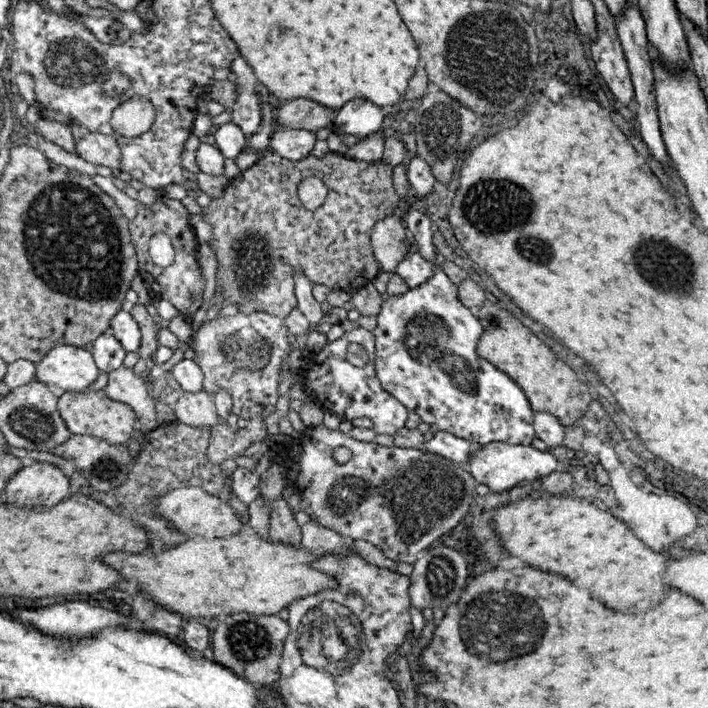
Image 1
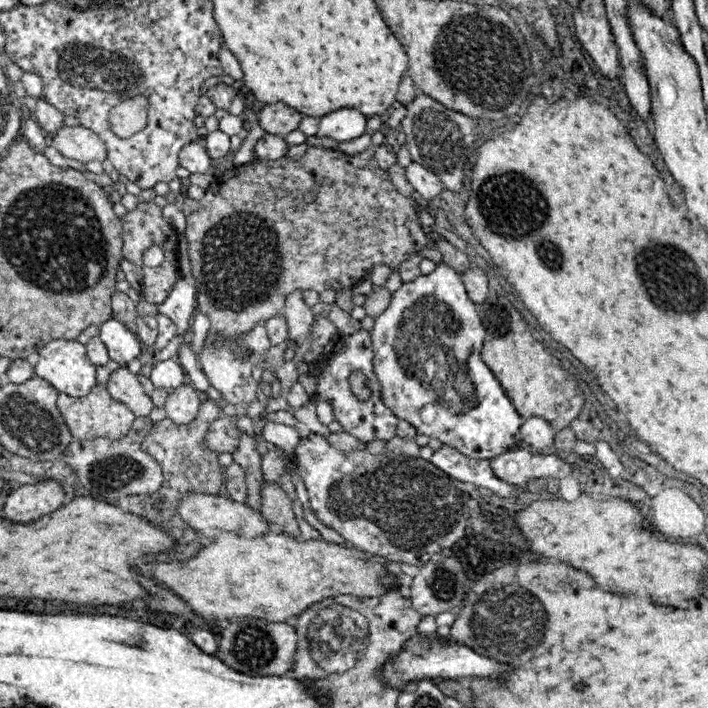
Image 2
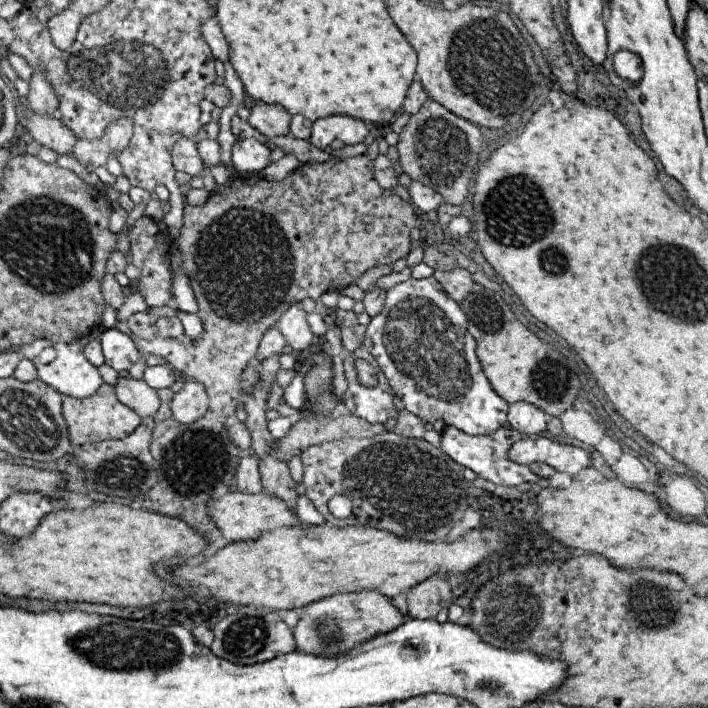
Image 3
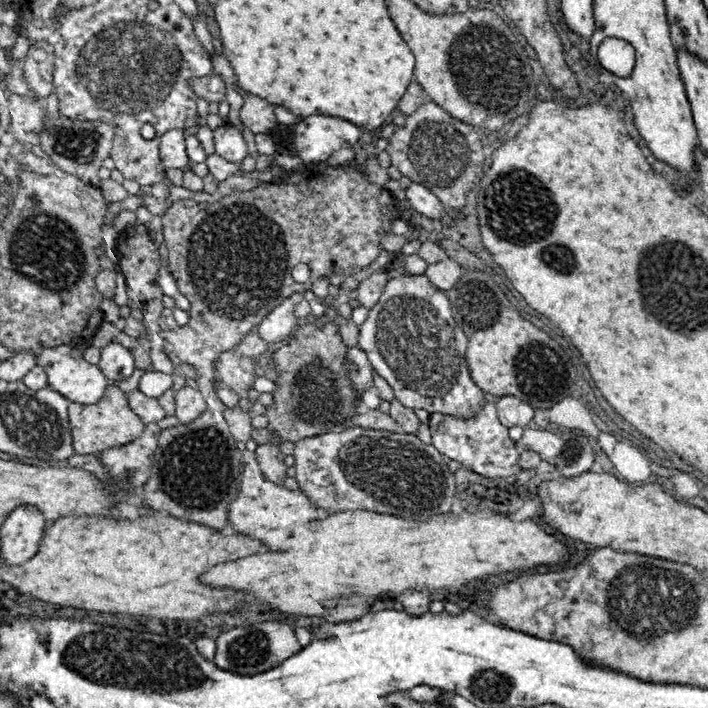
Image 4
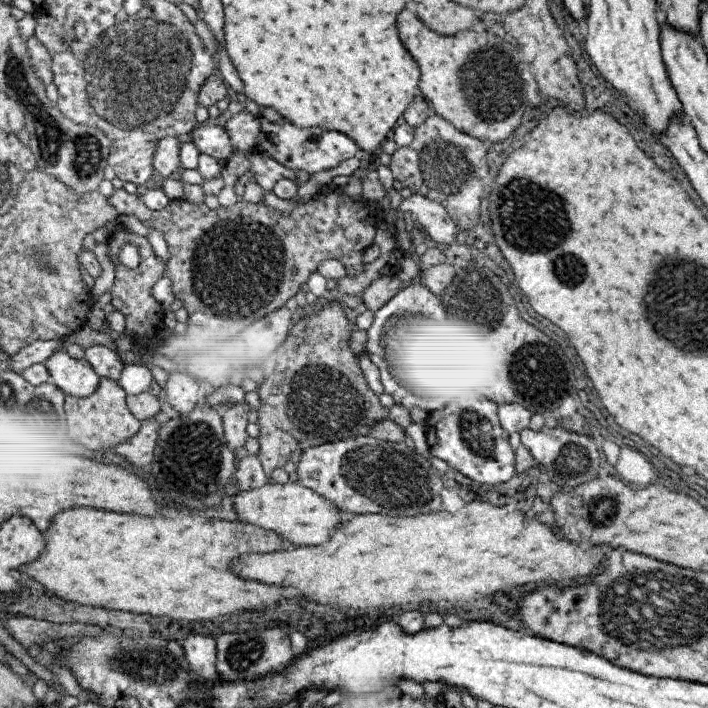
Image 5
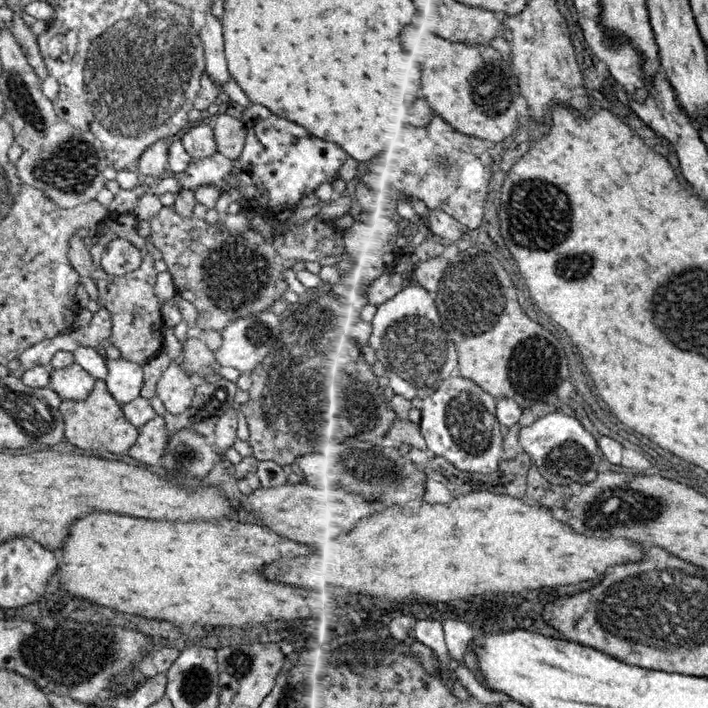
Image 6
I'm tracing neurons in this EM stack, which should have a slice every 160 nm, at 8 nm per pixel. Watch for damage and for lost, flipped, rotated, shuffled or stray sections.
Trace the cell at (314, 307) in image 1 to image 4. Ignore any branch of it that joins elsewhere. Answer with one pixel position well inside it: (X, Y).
(276, 326)

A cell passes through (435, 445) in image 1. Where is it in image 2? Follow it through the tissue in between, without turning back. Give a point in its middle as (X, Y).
(464, 470)

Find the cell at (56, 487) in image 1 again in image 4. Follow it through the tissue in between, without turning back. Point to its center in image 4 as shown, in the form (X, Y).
(20, 540)

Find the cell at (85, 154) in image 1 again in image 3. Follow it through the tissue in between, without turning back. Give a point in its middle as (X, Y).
(54, 134)

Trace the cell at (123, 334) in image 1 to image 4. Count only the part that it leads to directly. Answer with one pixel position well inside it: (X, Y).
(116, 363)

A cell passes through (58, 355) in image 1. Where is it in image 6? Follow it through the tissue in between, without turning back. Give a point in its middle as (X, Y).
(71, 384)

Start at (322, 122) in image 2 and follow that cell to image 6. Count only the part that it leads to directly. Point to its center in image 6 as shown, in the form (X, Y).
(279, 162)

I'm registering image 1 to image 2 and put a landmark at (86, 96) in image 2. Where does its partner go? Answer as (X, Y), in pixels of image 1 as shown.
(82, 95)

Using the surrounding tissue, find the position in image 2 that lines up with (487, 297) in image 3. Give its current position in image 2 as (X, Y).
(494, 297)

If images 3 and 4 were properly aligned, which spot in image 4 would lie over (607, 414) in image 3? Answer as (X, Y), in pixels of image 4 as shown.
(603, 408)

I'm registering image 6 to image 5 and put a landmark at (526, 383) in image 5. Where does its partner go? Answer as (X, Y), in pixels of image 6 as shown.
(527, 379)

